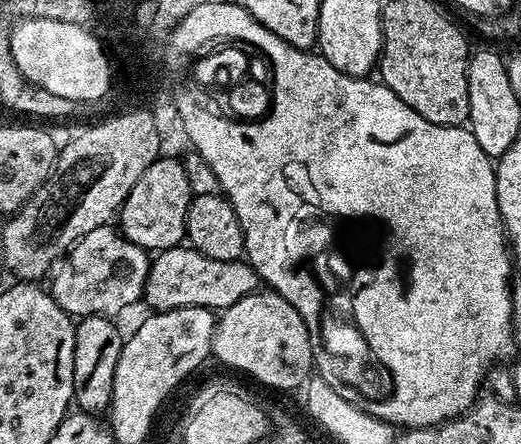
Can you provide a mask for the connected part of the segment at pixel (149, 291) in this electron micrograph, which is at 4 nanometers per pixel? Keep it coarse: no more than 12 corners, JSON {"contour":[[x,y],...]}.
{"contour":[[183,244],[150,263],[151,311],[221,312],[259,289],[249,262]]}

